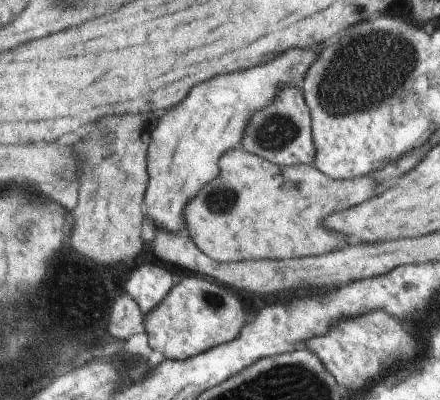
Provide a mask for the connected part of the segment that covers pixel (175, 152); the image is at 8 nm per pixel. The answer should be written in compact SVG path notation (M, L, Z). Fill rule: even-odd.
M289 51L289 55L283 55L273 63L201 83L201 87L195 87L189 93L185 103L167 111L157 129L153 129L153 139L149 141L151 185L145 197L145 217L157 231L189 231L189 219L185 217L189 213L189 203L211 187L215 179L221 179L221 159L229 155L229 151L241 147L241 135L245 135L249 115L269 105L277 95L279 83L301 85L315 59L317 53L313 51ZM297 61L299 65L295 65Z

